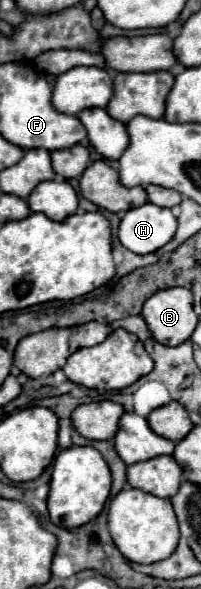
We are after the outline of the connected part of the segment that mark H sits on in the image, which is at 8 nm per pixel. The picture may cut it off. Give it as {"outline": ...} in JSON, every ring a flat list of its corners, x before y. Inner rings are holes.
{"outline":[[150,202,130,208,118,228,118,238,124,248,134,254,150,254,172,240,176,218,170,208,160,208]]}

